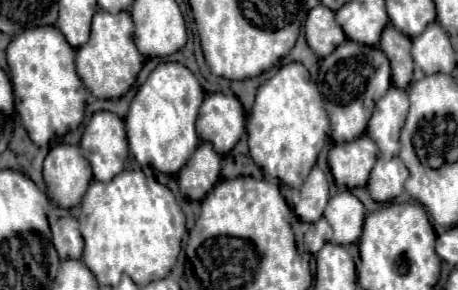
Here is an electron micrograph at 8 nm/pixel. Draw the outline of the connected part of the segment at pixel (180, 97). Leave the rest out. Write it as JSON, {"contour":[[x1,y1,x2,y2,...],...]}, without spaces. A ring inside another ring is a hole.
{"contour":[[160,63,134,95,126,115,128,147,134,159,160,173,176,175,198,147,194,121,202,99,204,91,188,67,182,63]]}

